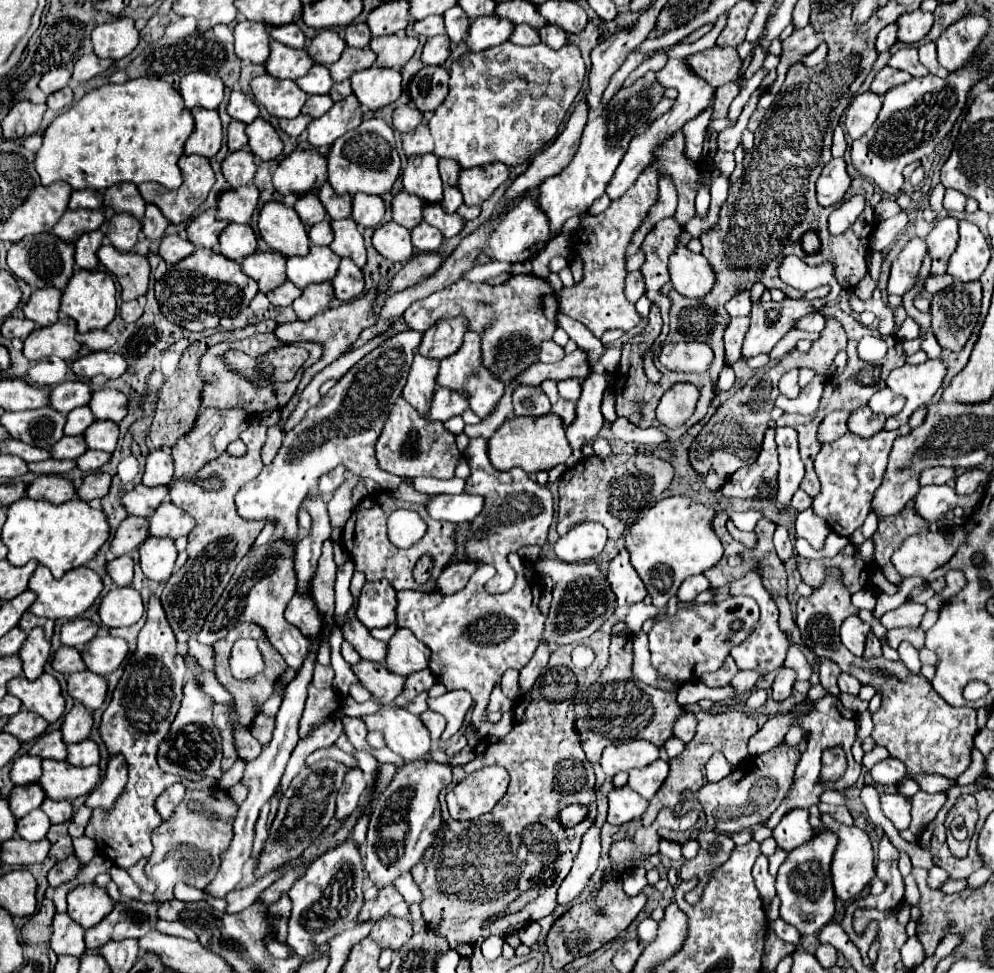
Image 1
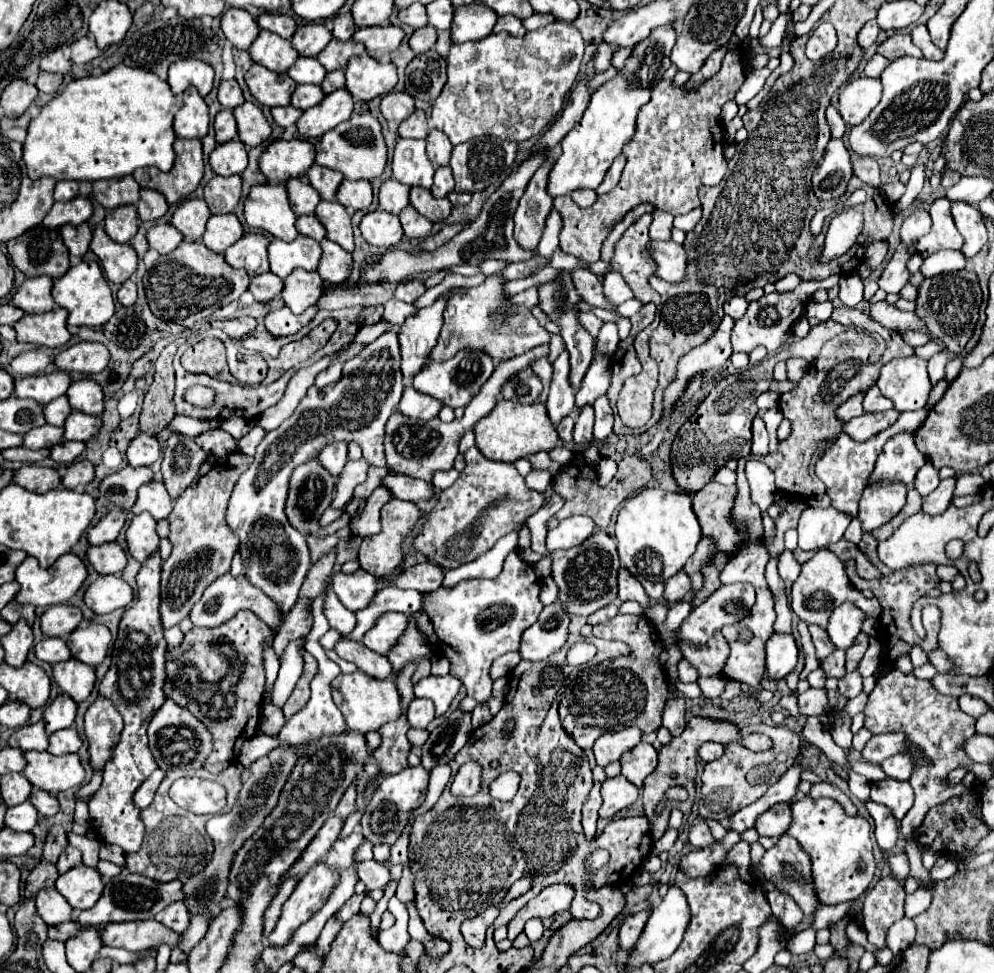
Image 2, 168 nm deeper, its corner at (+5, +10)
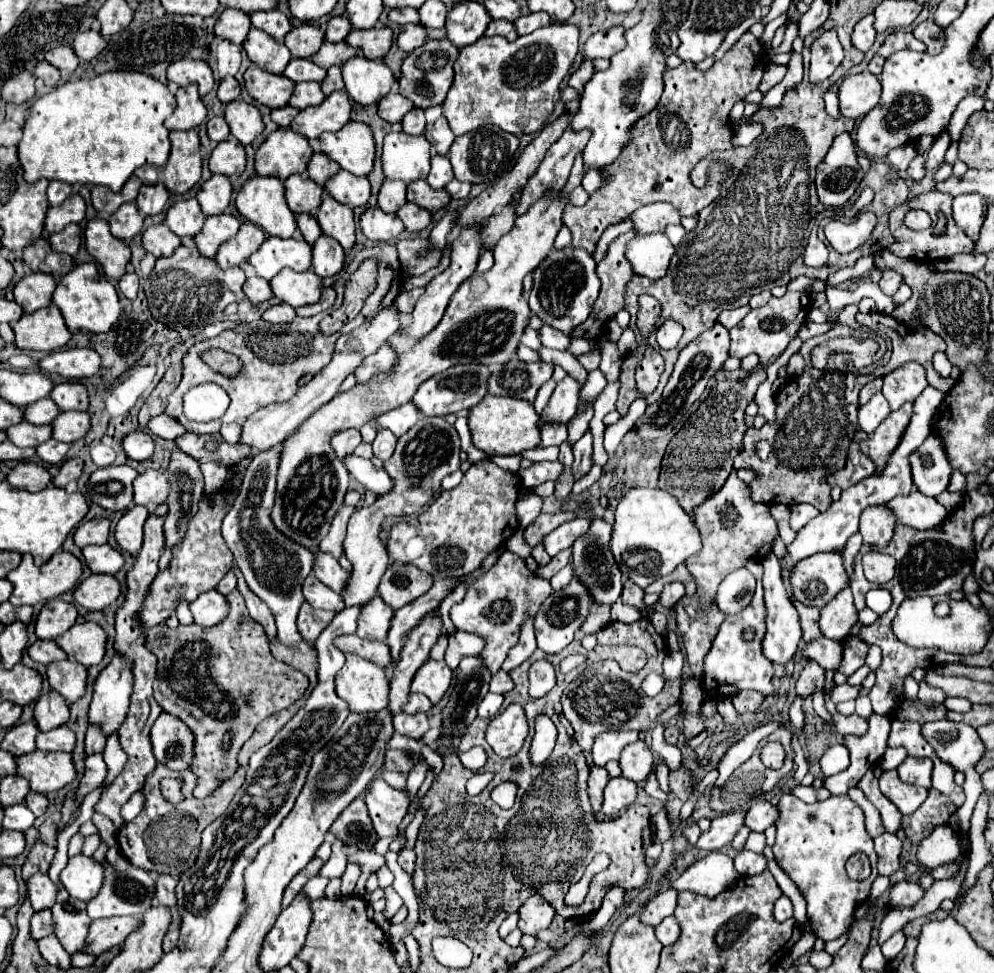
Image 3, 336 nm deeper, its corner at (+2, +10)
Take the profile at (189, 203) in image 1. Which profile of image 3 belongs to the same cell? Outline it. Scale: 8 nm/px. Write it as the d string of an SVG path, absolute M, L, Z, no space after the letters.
M195 130L171 132L171 158L165 166L145 166L135 174L143 184L165 184L171 194L185 194L201 180L199 136Z

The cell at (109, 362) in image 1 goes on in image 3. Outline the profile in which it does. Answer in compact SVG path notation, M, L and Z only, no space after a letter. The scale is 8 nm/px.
M93 348L57 350L47 354L39 366L47 374L61 374L65 378L87 378L101 368L101 356Z

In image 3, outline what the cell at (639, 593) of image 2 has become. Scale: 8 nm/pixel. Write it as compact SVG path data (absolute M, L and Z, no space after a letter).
M625 580L621 600L623 600L625 604L635 606L635 608L637 608L637 610L641 610L641 612L647 612L647 610L649 610L649 606L643 602L643 598L645 598L645 592L643 592L637 584L633 584L633 580Z

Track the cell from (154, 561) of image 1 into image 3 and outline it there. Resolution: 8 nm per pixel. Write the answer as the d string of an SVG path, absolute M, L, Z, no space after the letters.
M131 506L123 518L117 522L115 526L115 538L117 544L129 552L129 554L137 554L143 546L143 526L149 518L149 510L145 506Z

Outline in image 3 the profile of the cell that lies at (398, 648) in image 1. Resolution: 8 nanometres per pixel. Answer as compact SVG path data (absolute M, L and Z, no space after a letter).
M375 596L373 600L367 602L367 606L361 612L357 636L371 642L385 642L391 628L393 614L395 610L389 608L379 596Z

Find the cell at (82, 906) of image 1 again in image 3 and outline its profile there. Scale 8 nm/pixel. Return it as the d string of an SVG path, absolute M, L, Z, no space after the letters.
M73 856L69 858L67 866L61 872L61 882L65 890L83 902L89 902L93 896L99 894L103 884L103 866L87 856Z

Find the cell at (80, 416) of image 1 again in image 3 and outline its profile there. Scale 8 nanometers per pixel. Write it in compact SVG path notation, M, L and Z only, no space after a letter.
M41 398L25 408L25 420L31 424L51 424L59 414L57 404L51 398Z

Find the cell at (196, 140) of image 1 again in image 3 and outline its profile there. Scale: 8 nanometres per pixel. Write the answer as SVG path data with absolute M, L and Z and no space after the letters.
M189 84L177 90L177 108L165 126L169 130L195 130L207 116L207 108L197 94L197 84Z

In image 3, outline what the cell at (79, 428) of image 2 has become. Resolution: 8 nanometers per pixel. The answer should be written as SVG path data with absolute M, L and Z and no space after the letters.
M61 412L51 426L55 440L71 444L87 436L91 430L91 418L87 412Z

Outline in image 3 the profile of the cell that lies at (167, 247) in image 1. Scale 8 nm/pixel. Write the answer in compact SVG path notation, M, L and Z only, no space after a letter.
M155 224L143 232L143 246L147 252L155 254L157 258L159 256L171 256L175 252L175 248L181 246L181 238L177 238L167 228L167 224Z

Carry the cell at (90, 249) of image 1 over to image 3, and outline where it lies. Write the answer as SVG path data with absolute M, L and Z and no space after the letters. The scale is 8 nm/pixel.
M69 224L65 230L49 234L49 242L53 244L55 252L65 252L69 256L75 256L81 244L81 228L77 224Z

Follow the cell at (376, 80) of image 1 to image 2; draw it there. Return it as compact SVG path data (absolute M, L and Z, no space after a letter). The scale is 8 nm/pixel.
M366 54L350 58L344 74L348 92L362 102L370 102L376 96L388 94L398 82L396 66L392 62L382 64Z

